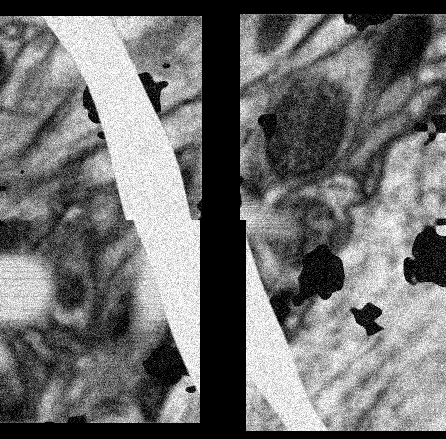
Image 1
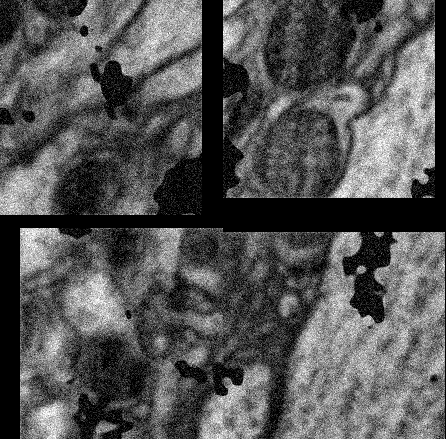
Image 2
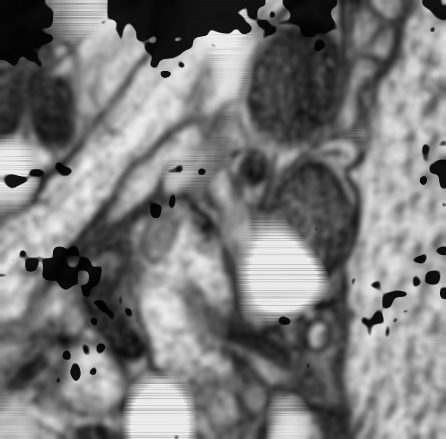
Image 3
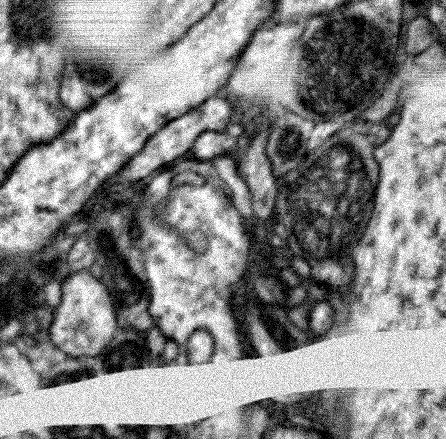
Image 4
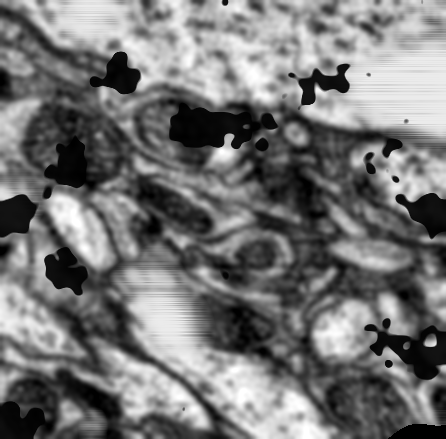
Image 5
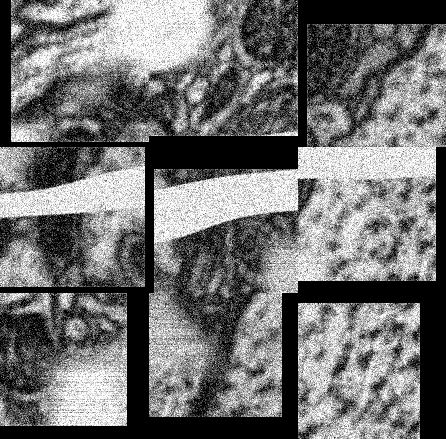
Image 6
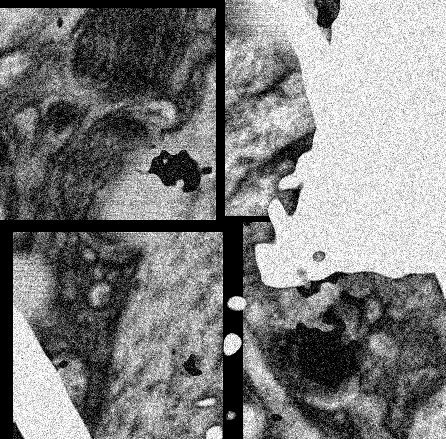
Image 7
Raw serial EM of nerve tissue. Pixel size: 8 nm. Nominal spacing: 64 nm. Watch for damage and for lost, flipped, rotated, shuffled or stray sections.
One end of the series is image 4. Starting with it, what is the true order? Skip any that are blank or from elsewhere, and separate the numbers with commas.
4, 3, 7, 6, 2, 1, 5

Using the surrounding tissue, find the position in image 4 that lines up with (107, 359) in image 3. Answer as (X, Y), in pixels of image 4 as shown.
(108, 298)

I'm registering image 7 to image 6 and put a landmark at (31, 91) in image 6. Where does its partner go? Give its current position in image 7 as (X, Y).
(277, 139)

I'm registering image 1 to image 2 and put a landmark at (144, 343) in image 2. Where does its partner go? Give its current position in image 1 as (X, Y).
(25, 376)

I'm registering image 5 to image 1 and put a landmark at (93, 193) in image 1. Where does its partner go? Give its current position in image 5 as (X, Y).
(128, 260)

